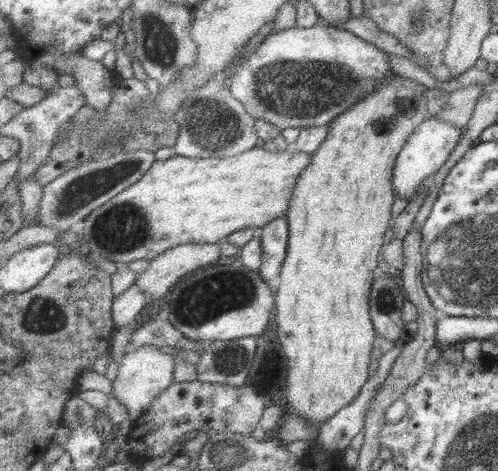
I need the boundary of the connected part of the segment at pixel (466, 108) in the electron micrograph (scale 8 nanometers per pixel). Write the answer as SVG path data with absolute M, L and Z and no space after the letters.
M471 85L461 90L446 93L446 104L430 118L444 120L448 124L462 127L470 119L480 97L480 86Z

